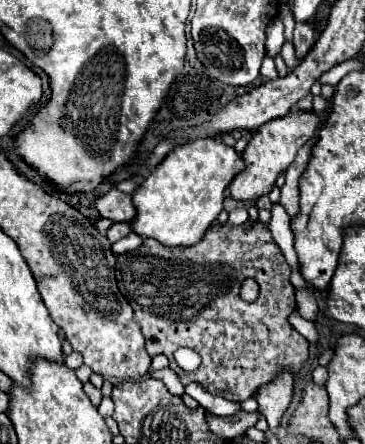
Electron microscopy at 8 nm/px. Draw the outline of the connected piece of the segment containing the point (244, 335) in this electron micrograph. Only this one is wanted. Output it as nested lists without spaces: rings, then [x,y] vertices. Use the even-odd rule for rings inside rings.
[[[213,222],[213,226],[209,226],[201,242],[181,248],[167,248],[153,238],[145,238],[137,250],[119,254],[115,262],[115,278],[119,290],[121,294],[127,296],[135,320],[143,330],[147,352],[151,356],[165,354],[169,358],[169,368],[179,376],[181,384],[197,382],[209,394],[219,396],[227,392],[227,396],[223,398],[233,402],[243,402],[251,398],[263,384],[271,382],[277,376],[277,372],[285,366],[289,366],[295,374],[299,374],[303,362],[309,356],[309,342],[287,322],[287,316],[297,308],[295,288],[291,286],[289,276],[291,276],[289,264],[285,262],[279,246],[275,244],[269,228],[259,222],[253,222],[249,230],[245,230],[243,226]],[[245,278],[255,278],[259,284],[259,298],[253,304],[243,302],[239,296],[241,282]],[[137,280],[149,280],[149,282],[143,284],[141,290],[129,292],[127,290],[127,286],[131,286],[129,282]],[[181,346],[193,348],[203,358],[201,366],[195,372],[185,372],[177,366],[173,352]]]

